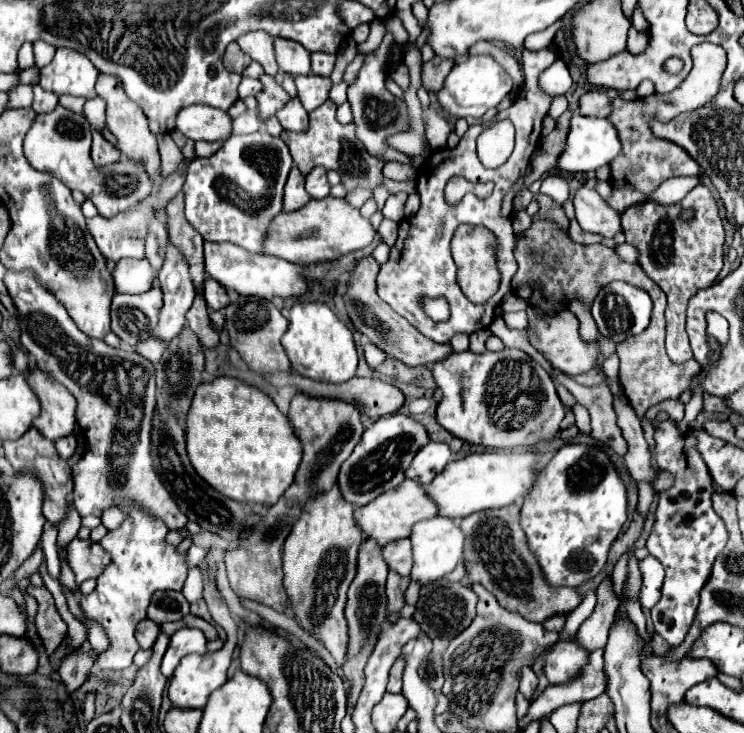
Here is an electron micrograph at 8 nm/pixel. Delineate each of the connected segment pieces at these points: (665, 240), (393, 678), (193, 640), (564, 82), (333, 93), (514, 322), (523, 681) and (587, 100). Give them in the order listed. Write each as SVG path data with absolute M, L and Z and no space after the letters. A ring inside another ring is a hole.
M706 185L694 187L682 203L662 205L656 201L638 203L622 213L622 231L626 241L640 249L640 267L666 293L666 351L674 363L692 359L692 349L686 333L686 307L692 295L708 289L722 271L722 255L726 243L724 223L718 203ZM692 209L692 219L684 221L682 213Z
M396 659L396 665L390 669L390 681L386 691L390 693L400 693L402 691L402 683L400 683L400 659Z
M180 629L176 631L172 637L170 637L170 645L168 645L168 651L162 659L162 675L164 677L172 677L174 669L178 667L180 659L184 655L190 655L190 653L198 653L198 655L206 655L208 653L208 647L206 647L206 637L200 629Z
M556 59L540 77L538 77L540 89L550 97L562 97L572 89L572 77L568 71L568 65L562 59Z
M340 81L338 85L332 85L332 89L330 89L330 99L332 99L336 105L346 103L346 89L348 89L348 85L346 85L344 81Z
M526 311L506 313L504 321L506 321L508 327L514 327L514 329L526 329L528 327L528 315L526 315Z
M524 667L524 669L520 671L520 687L518 687L520 693L522 693L526 699L532 699L532 693L534 693L536 685L538 685L538 679L536 679L534 671L528 669L528 667Z
M588 91L580 99L580 113L592 117L608 117L612 113L610 97L604 91Z

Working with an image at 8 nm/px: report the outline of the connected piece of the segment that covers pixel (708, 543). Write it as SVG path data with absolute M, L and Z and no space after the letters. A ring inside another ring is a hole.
M674 421L660 423L656 431L656 463L660 469L666 469L676 475L672 489L660 493L660 503L656 511L656 523L648 537L646 549L654 555L666 571L662 597L652 607L654 633L658 633L670 647L676 647L684 641L700 601L700 589L710 577L712 565L718 553L728 543L728 531L724 521L712 509L710 495L714 491L712 477L700 459L700 453L692 447L688 435L680 435ZM660 553L664 553L660 557Z

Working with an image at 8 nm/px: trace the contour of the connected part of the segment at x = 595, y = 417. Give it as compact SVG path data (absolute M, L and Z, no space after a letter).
M552 369L550 377L558 383L562 383L584 407L588 407L588 413L592 417L592 435L612 447L618 455L624 455L626 443L622 437L620 427L616 425L616 413L612 405L612 393L608 387L608 381L604 381L598 387L584 387L578 385L574 379L570 379L566 373Z

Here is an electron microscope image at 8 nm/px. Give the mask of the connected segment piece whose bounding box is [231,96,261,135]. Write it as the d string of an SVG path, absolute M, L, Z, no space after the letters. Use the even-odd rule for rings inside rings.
M254 96L244 99L247 114L242 114L238 118L238 124L233 124L231 135L246 134L257 131L261 121L258 117L258 104Z

